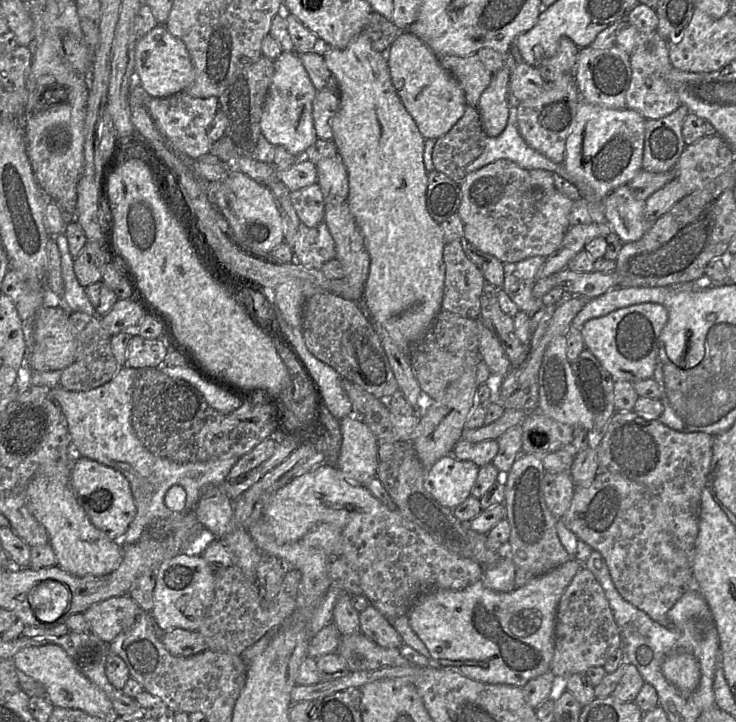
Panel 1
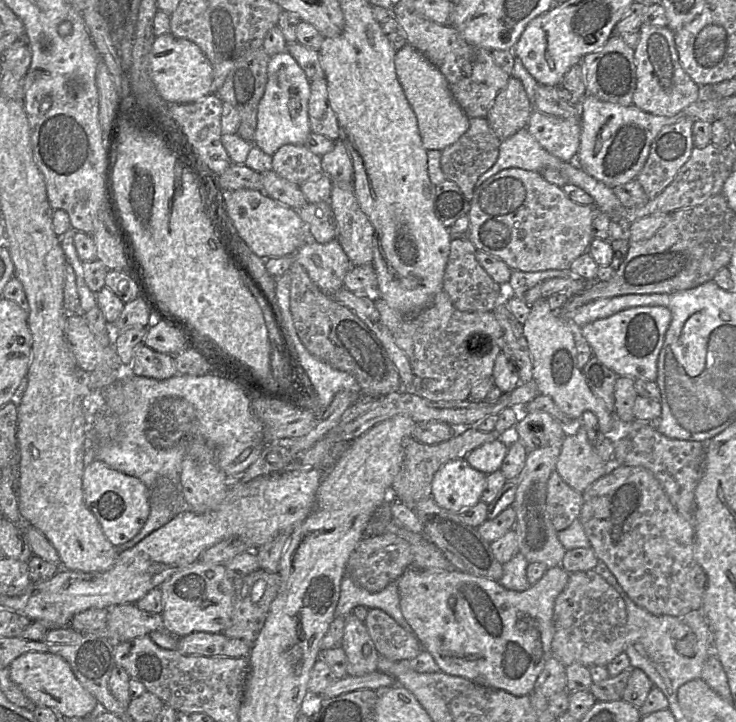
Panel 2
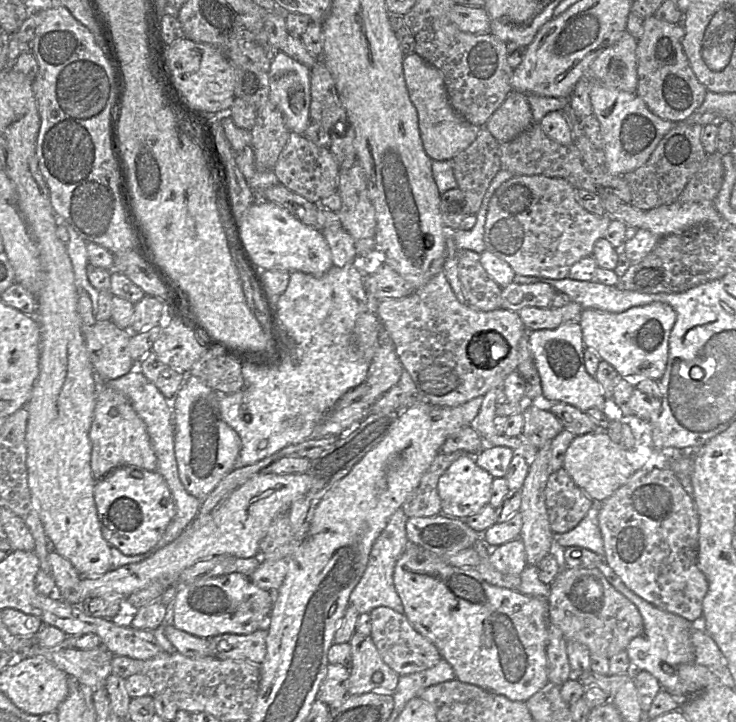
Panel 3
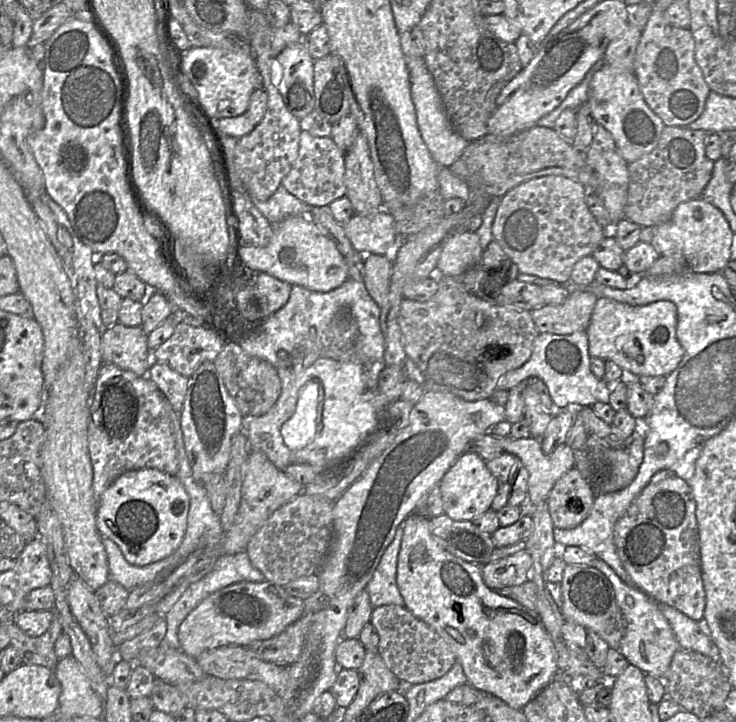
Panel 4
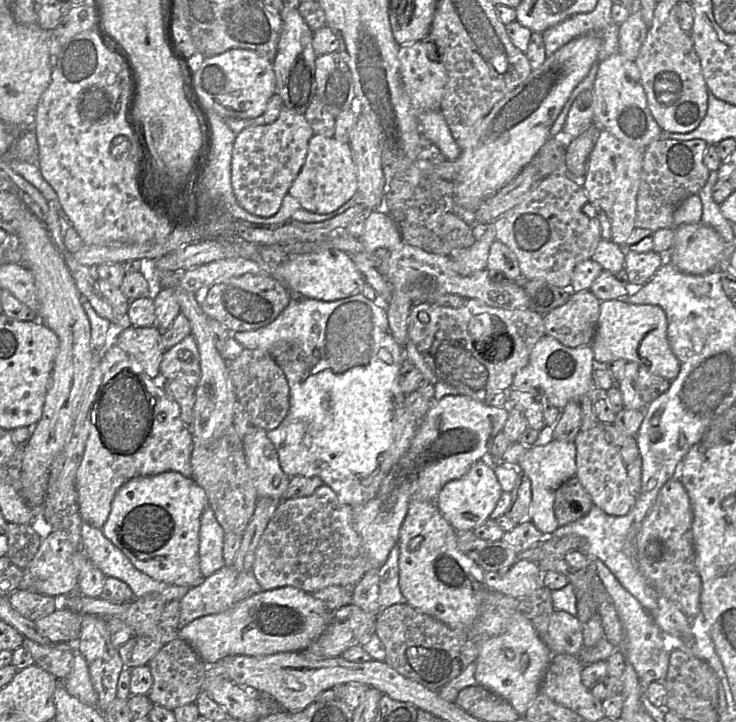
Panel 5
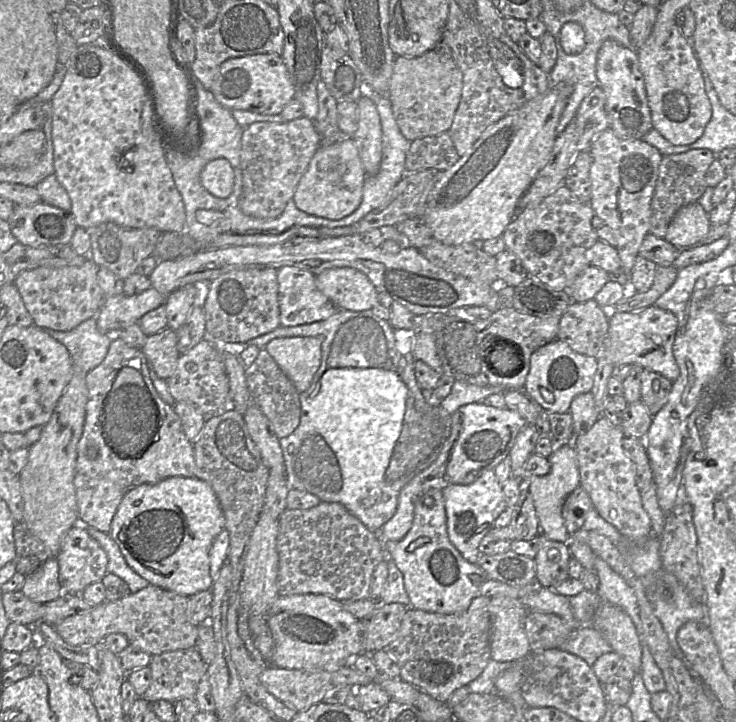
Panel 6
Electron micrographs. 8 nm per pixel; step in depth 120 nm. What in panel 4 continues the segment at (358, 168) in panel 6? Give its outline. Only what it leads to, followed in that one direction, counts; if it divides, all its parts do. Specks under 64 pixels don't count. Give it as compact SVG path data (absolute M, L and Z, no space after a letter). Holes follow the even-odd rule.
M302 130L298 156L290 172L283 178L282 185L308 206L327 207L334 200L346 196L345 155L331 137L314 137Z

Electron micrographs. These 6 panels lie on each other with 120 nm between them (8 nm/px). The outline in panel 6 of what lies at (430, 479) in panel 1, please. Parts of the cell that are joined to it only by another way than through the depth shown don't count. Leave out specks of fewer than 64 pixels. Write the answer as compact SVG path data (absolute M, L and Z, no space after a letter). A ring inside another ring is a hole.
M493 469L485 470L471 484L451 484L443 491L447 532L451 543L470 563L478 565L479 544L494 527L495 520L507 508L505 495Z

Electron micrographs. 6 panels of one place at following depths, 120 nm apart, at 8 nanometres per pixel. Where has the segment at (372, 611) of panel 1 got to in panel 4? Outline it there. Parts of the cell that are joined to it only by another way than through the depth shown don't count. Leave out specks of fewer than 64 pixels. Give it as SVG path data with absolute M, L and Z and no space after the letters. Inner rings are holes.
M385 605L375 608L371 623L379 635L378 653L400 681L410 684L429 682L444 676L457 662L448 643L405 606Z

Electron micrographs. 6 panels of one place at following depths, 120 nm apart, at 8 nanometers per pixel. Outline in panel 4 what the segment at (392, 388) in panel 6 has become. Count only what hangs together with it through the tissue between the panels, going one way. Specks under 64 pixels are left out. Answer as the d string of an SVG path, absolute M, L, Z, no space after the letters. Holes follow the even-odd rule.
M348 278L341 286L326 293L314 292L298 285L291 286L287 303L267 319L264 319L263 324L254 335L240 343L240 347L246 354L268 362L275 369L281 383L279 398L267 413L257 417L243 416L242 418L241 430L248 439L250 451L263 452L272 464L283 472L291 464L309 464L314 468L321 468L328 462L348 454L372 432L376 426L379 412L376 407L378 378L386 367L384 361L384 337L379 320L380 314L381 308L370 297L363 282Z

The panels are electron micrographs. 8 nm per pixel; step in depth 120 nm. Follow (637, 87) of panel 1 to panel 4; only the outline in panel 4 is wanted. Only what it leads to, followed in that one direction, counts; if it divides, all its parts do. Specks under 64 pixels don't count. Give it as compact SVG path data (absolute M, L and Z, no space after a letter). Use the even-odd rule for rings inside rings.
M662 11L649 15L636 48L633 72L644 100L665 126L686 127L703 112L710 88L695 60L694 38L688 28L668 22Z

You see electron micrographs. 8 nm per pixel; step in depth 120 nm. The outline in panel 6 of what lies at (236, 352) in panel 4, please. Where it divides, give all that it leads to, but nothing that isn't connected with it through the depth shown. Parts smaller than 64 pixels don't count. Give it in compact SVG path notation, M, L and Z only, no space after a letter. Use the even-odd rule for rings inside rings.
M260 349L255 361L245 368L247 386L253 402L267 417L273 432L279 437L289 436L299 425L300 396L287 375L280 369L266 349Z

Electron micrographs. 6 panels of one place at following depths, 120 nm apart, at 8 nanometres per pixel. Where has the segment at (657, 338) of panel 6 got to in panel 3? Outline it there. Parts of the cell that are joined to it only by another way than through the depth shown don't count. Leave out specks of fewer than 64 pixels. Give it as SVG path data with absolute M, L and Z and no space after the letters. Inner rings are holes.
M652 302L644 306L631 307L623 312L610 313L598 309L584 309L580 317L582 338L585 348L590 348L597 355L611 364L622 378L655 379L659 381L666 369L668 360L669 337L676 321L674 309L663 302Z

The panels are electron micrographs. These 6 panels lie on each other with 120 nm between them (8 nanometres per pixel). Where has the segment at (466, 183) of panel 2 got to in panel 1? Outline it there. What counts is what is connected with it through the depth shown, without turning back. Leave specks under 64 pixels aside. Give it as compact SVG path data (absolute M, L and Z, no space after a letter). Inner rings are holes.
M467 105L458 122L445 135L435 139L434 168L461 185L468 165L482 154L486 136L478 108Z

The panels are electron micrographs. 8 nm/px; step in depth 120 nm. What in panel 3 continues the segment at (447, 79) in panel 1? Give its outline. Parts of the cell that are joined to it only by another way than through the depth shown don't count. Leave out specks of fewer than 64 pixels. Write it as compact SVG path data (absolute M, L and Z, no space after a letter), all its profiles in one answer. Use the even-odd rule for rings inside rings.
M406 54L402 62L409 97L418 114L418 125L423 147L432 160L452 160L471 145L481 127L461 117L451 106L442 73L418 54Z

